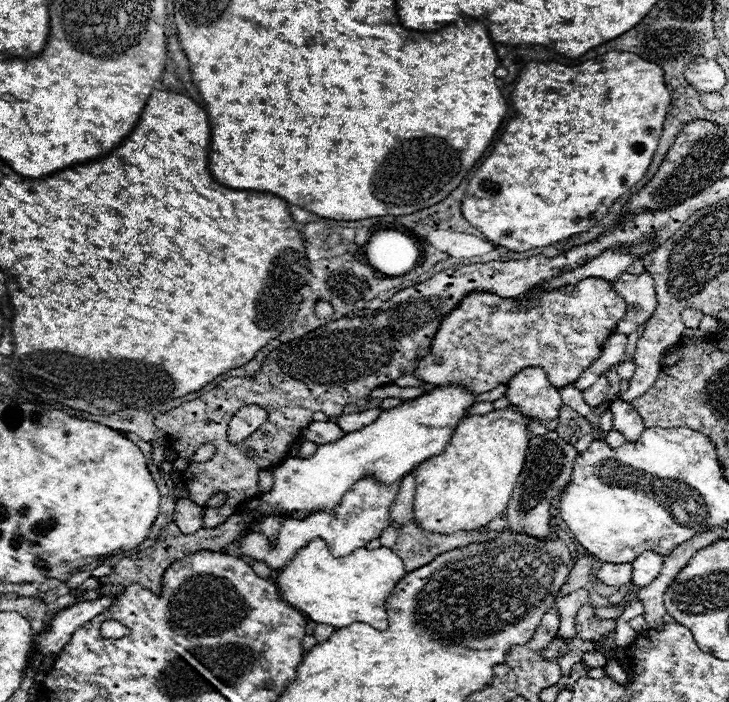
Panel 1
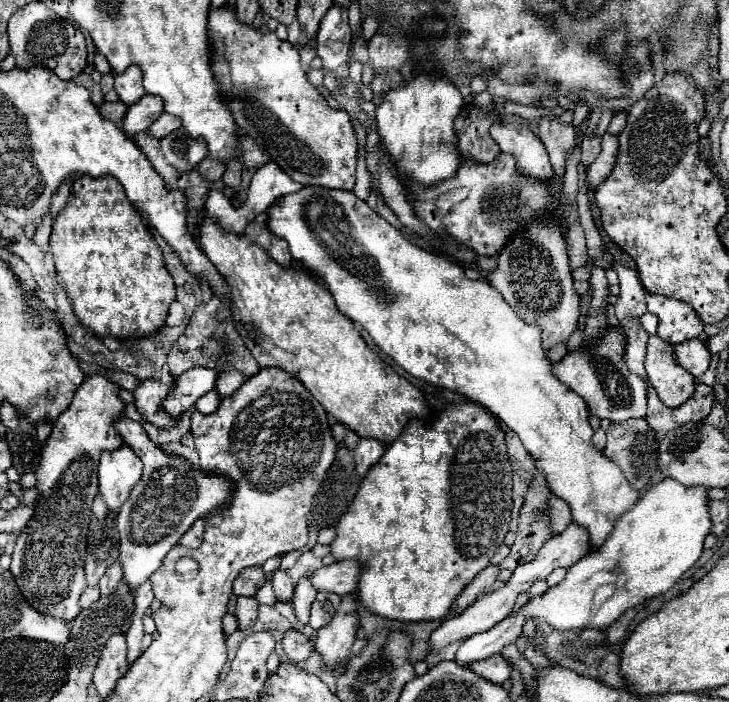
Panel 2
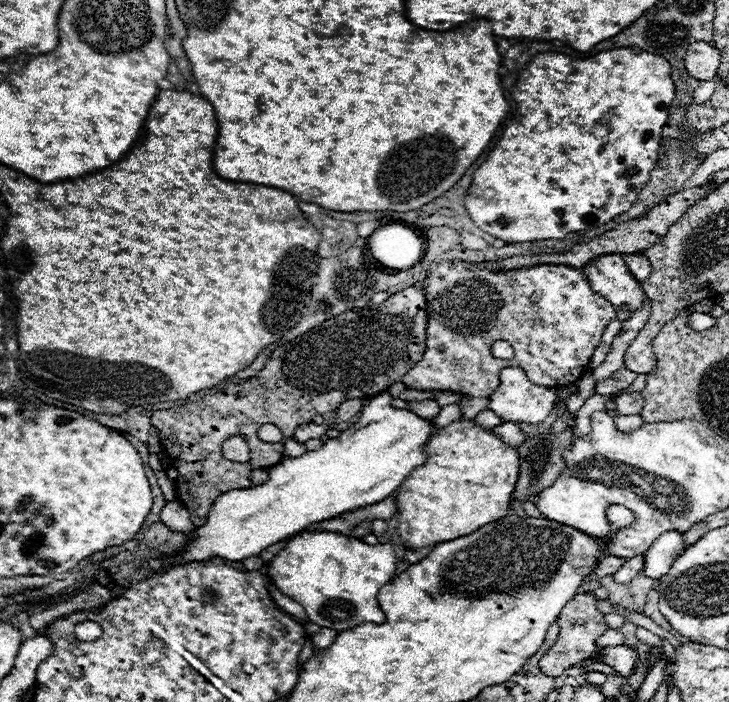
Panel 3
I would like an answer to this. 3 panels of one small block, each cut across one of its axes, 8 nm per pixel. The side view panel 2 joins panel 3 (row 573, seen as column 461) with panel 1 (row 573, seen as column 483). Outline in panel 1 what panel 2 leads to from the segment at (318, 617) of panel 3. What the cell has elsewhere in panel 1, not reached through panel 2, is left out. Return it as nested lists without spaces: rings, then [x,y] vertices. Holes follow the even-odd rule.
[[[310,540],[280,570],[276,586],[280,596],[292,608],[300,610],[302,614],[306,612],[318,624],[344,628],[352,622],[364,622],[372,628],[386,630],[388,620],[384,602],[404,574],[404,562],[390,548],[356,548],[352,554],[336,558],[330,554],[324,540]]]

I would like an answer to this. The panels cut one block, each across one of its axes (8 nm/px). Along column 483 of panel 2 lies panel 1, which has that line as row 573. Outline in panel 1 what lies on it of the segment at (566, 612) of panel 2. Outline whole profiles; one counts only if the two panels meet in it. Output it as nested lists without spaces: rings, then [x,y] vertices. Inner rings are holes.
[[[642,552],[642,556],[632,562],[632,584],[638,588],[650,584],[660,574],[662,560],[664,556],[658,556],[658,552]]]

